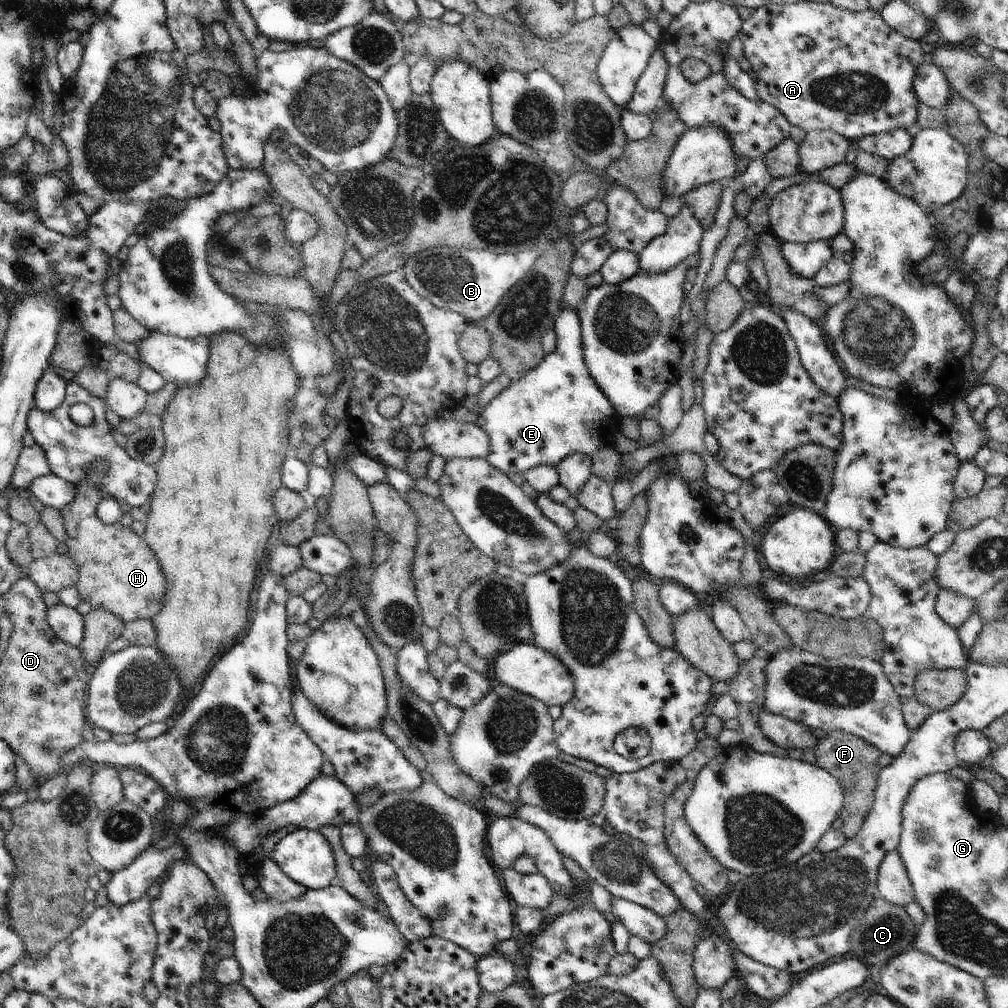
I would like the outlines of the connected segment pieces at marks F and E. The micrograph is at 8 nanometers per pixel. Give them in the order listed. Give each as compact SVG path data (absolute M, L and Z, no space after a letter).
M830 730L824 738L818 739L818 744L814 746L813 751L817 766L834 774L842 786L844 806L839 818L844 821L844 826L841 832L847 840L855 838L862 829L864 820L870 814L870 808L874 803L874 792L879 776L876 764L882 753L870 742L844 730Z
M563 306L558 318L556 318L555 326L553 328L556 332L556 349L551 354L545 356L541 364L538 364L534 370L530 370L526 376L522 376L521 380L513 381L509 388L506 388L499 396L496 396L494 400L484 408L484 411L480 412L479 418L476 421L478 428L482 428L482 431L486 432L490 436L490 454L486 456L489 464L492 464L494 468L500 470L504 475L524 474L530 470L530 468L536 468L538 466L554 466L557 467L566 456L570 454L586 454L586 456L594 456L600 448L606 448L606 446L612 448L615 446L616 435L621 432L621 420L622 418L616 414L616 410L612 408L610 400L606 398L606 394L598 388L598 384L594 381L594 378L590 376L588 368L586 368L586 362L584 362L584 354L582 351L582 338L581 338L581 323L576 309L572 309L567 306Z

